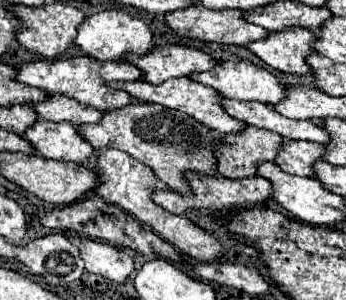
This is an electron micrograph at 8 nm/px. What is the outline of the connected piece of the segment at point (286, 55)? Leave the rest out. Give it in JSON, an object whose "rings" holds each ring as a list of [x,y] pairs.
{"rings":[[[290,27],[284,31],[272,31],[266,39],[252,41],[246,49],[252,51],[258,59],[262,59],[268,67],[294,73],[294,75],[310,75],[312,69],[304,65],[304,57],[312,53],[310,43],[314,41],[312,31],[302,27]]]}

